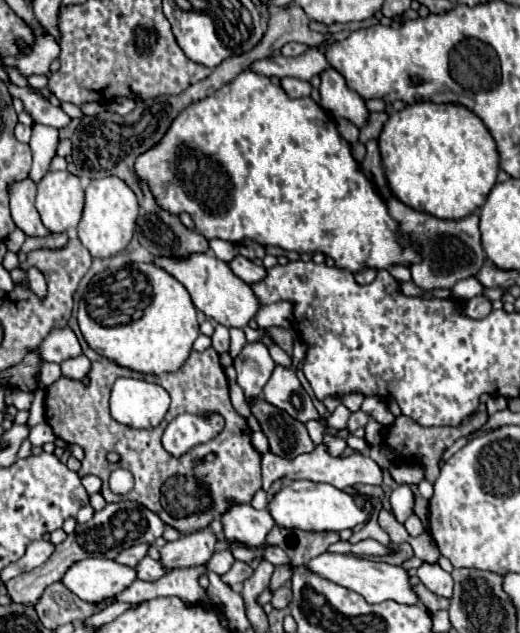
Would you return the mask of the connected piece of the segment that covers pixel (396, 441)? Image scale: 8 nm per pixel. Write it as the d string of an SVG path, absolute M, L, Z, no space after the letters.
M482 411L482 413L476 413L466 425L460 425L460 427L418 427L418 423L414 423L412 419L406 419L404 415L400 415L400 417L396 417L394 425L384 431L384 439L386 439L386 443L388 443L392 449L398 451L398 457L400 457L400 459L412 459L412 461L424 463L424 465L426 465L426 479L428 479L430 483L434 483L434 479L438 477L438 471L440 471L438 463L440 463L442 453L444 453L456 439L460 439L460 437L464 437L464 435L468 435L468 433L480 429L480 427L486 423L486 419L488 419L488 415L486 415L486 411Z

